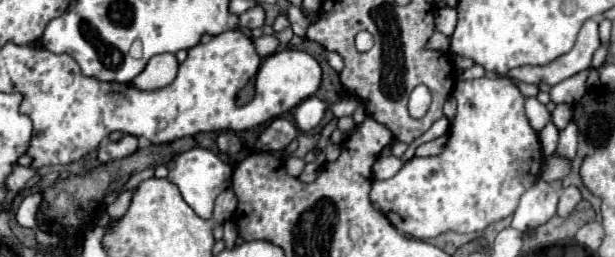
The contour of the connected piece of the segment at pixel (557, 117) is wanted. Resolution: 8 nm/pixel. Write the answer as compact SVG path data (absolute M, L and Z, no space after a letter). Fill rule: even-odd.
M557 105L555 111L551 113L551 121L555 123L555 127L557 127L559 131L567 127L567 123L571 121L571 117L573 117L573 111L571 111L569 105Z

